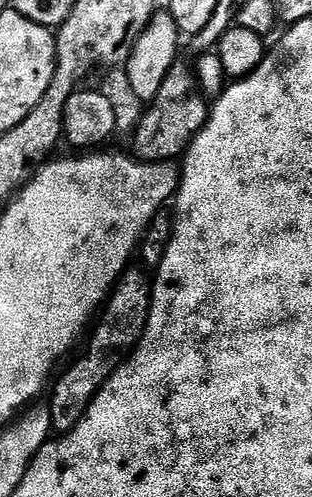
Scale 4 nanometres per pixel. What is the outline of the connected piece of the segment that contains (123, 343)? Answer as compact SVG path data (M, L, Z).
M129 267L120 275L116 282L94 328L91 330L92 338L84 349L84 354L73 363L72 369L68 369L60 378L55 378L51 386L52 398L46 402L46 408L50 415L52 433L63 435L69 433L84 417L89 403L94 395L108 380L108 374L114 366L139 342L140 336L148 322L148 309L152 305L152 287L150 277L140 269Z

